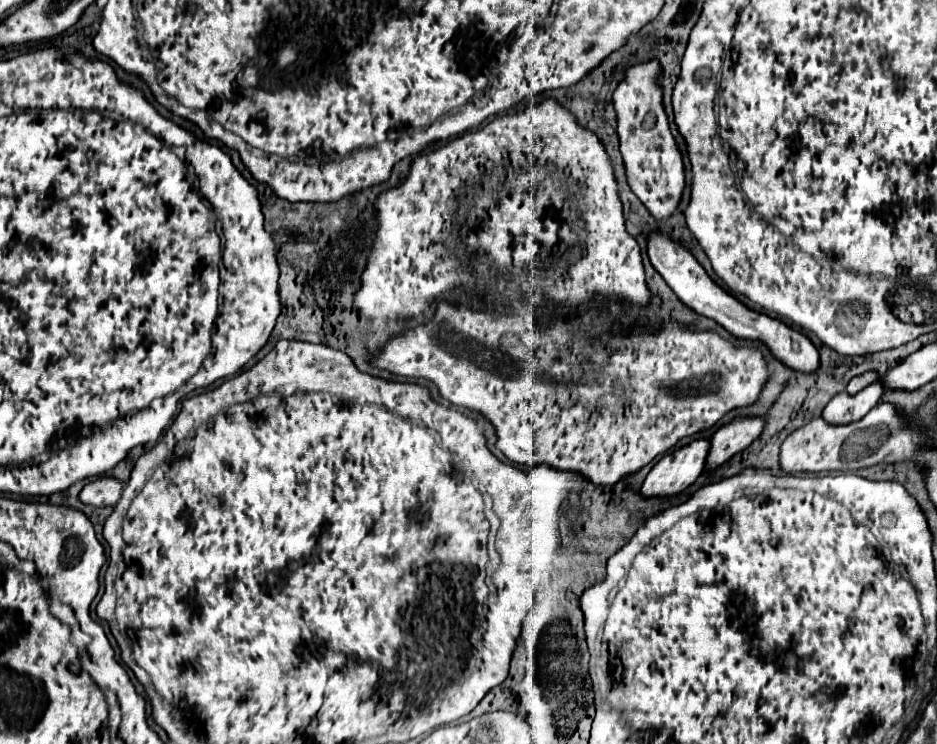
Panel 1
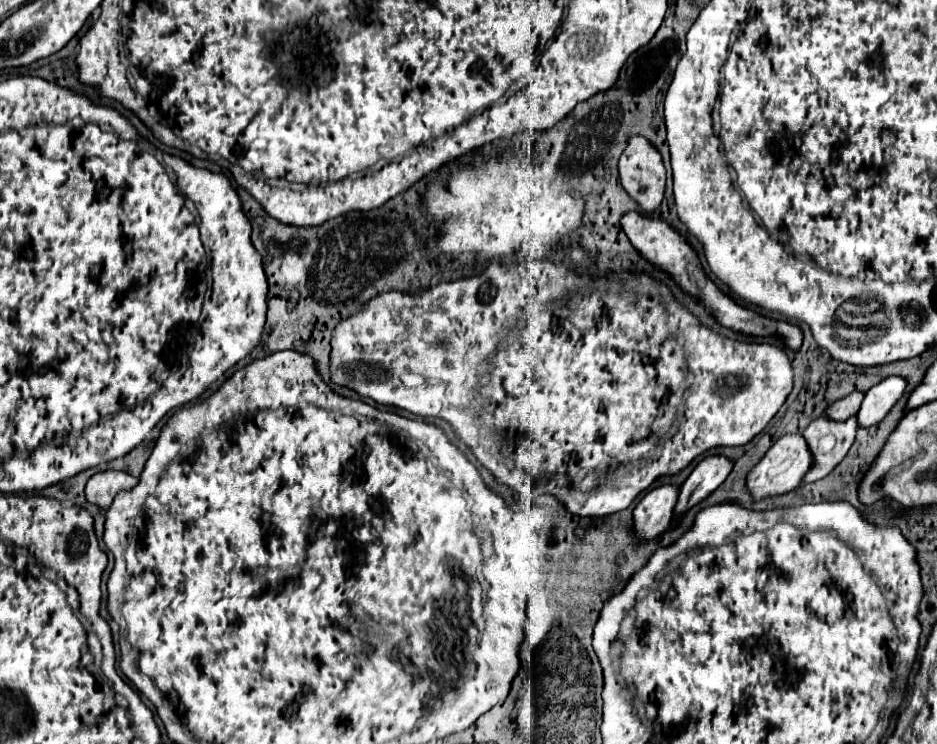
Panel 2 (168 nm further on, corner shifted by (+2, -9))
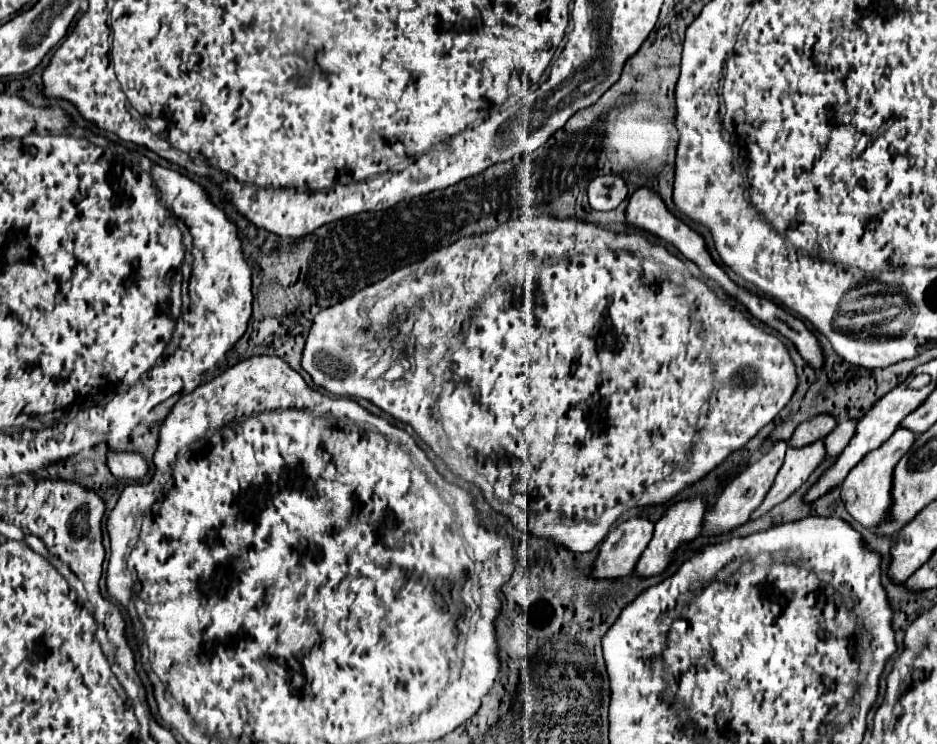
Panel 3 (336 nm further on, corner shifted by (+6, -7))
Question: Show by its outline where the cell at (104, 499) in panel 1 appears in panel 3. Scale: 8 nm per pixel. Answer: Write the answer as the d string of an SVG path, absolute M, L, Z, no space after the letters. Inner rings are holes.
M108 453L106 465L116 479L142 479L148 471L144 457L138 453Z

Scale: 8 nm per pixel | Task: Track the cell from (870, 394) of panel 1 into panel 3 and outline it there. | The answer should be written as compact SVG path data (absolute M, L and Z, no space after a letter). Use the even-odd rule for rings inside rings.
M814 441L804 447L788 447L786 461L776 477L776 485L772 485L772 493L768 493L768 497L764 499L764 505L756 509L752 519L764 515L768 509L782 503L798 487L802 487L808 481L808 477L820 467L824 457L826 457L824 441Z

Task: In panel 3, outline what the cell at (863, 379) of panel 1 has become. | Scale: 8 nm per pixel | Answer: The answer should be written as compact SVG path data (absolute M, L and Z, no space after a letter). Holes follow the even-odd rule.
M820 413L808 421L802 421L792 439L790 439L790 445L808 445L816 439L824 439L828 433L832 433L832 429L836 427L836 417L830 415L830 413Z

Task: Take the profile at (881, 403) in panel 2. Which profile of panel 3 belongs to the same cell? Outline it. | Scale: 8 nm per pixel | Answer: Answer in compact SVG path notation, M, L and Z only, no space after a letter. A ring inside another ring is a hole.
M858 419L842 421L842 423L838 423L836 429L824 439L824 443L828 445L828 457L838 455L838 453L844 451L844 447L850 443L850 439L852 439L854 433L856 433L856 423L858 423Z

